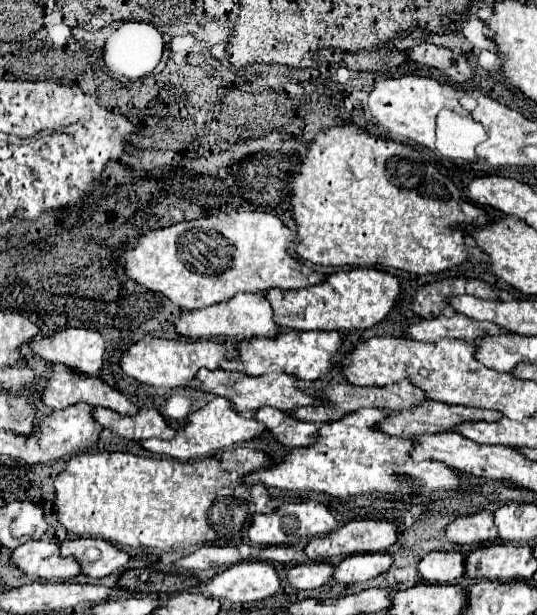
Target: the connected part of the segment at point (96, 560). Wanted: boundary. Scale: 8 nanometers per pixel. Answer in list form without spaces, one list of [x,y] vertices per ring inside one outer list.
[[[76,538],[58,542],[60,556],[74,556],[80,564],[80,572],[88,578],[102,578],[122,568],[128,562],[128,554],[114,544],[100,538]]]

